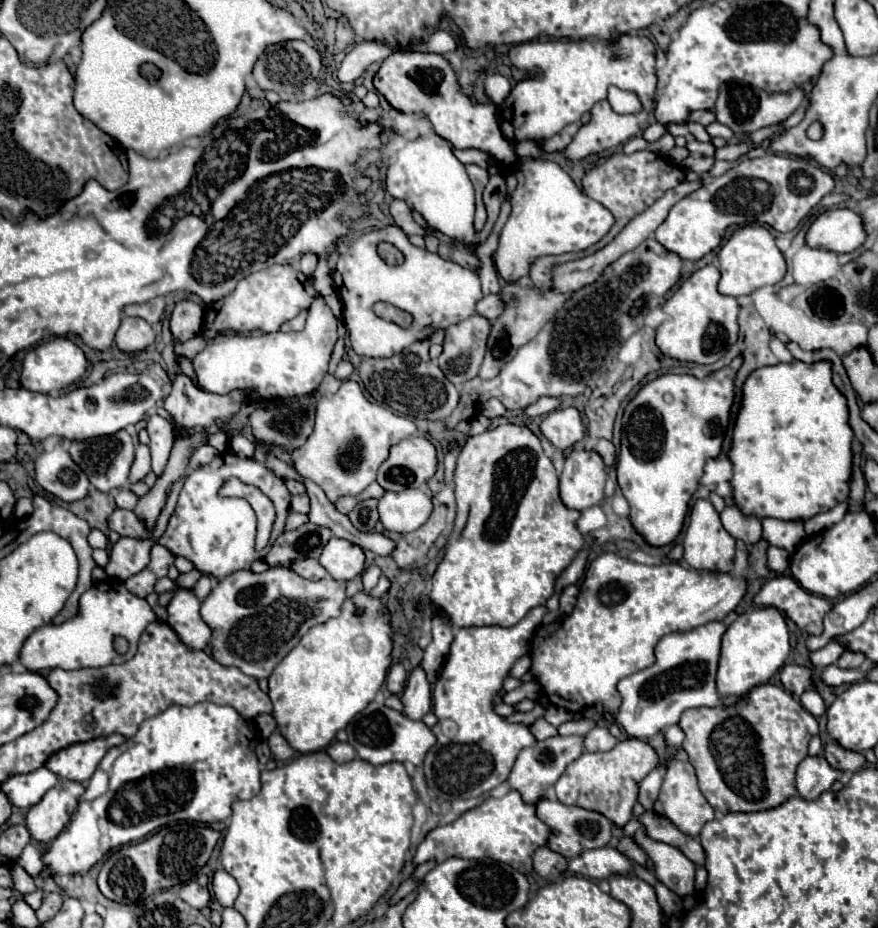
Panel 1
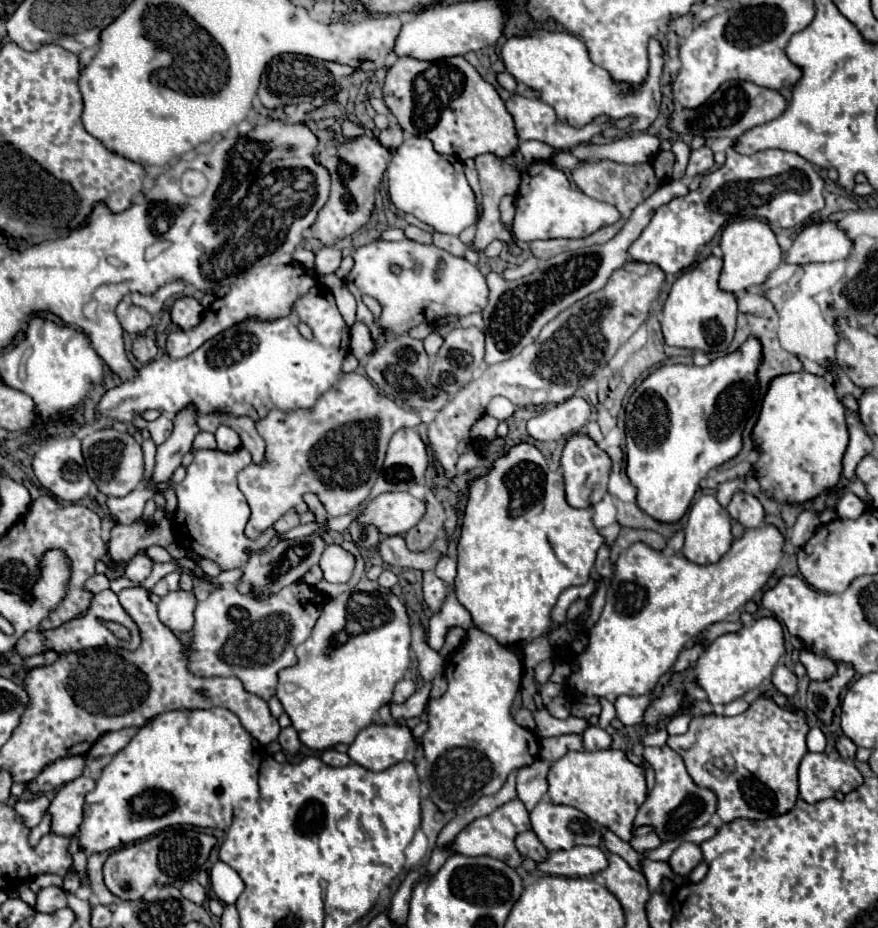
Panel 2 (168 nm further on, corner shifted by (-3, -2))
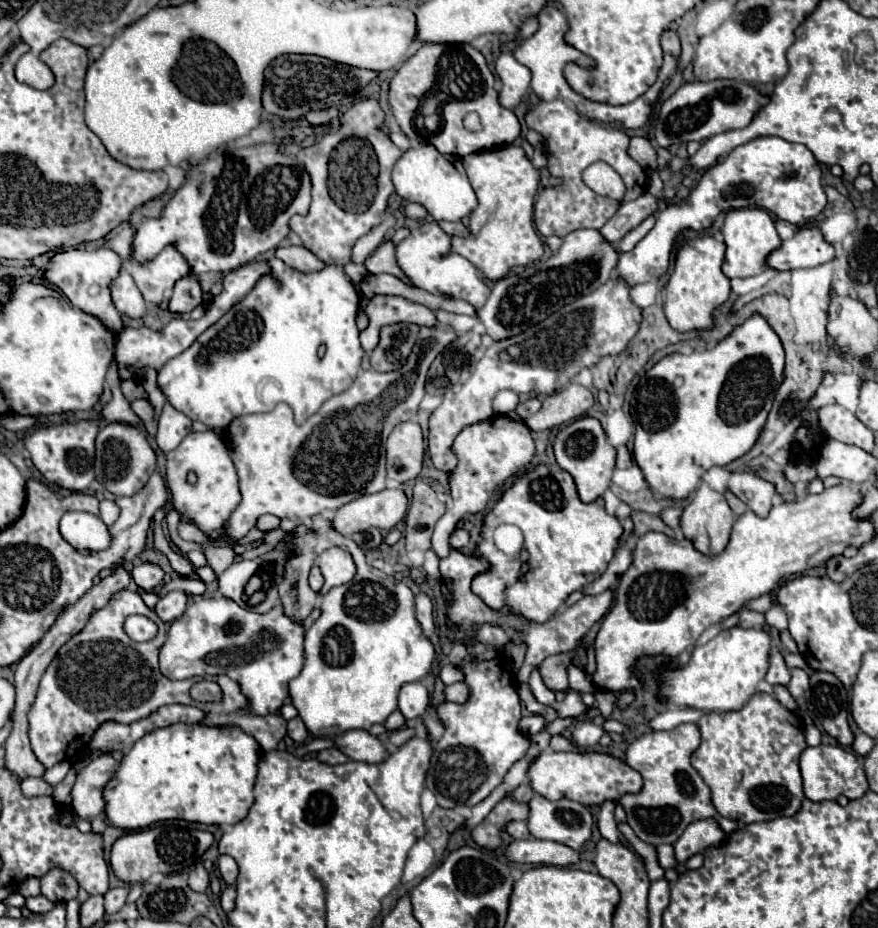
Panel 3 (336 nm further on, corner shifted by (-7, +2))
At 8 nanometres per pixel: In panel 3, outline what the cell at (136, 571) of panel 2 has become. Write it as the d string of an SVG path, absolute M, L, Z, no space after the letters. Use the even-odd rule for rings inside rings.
M141 562L139 566L133 568L131 576L133 576L133 580L137 582L139 588L143 588L143 590L155 590L161 584L165 572L155 562Z

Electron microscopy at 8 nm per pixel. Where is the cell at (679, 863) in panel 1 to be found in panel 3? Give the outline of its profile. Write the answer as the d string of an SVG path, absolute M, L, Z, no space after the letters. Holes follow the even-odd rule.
M699 820L695 824L689 824L683 836L673 844L675 858L679 864L685 864L691 856L703 852L711 844L719 844L723 840L725 832L717 826L717 822L711 820Z

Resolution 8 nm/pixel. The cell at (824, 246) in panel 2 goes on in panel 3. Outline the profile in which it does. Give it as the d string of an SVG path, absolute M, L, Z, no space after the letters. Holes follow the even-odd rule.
M817 226L801 228L791 240L785 240L777 248L767 264L777 270L795 270L795 268L813 268L835 258L835 246L827 242Z

